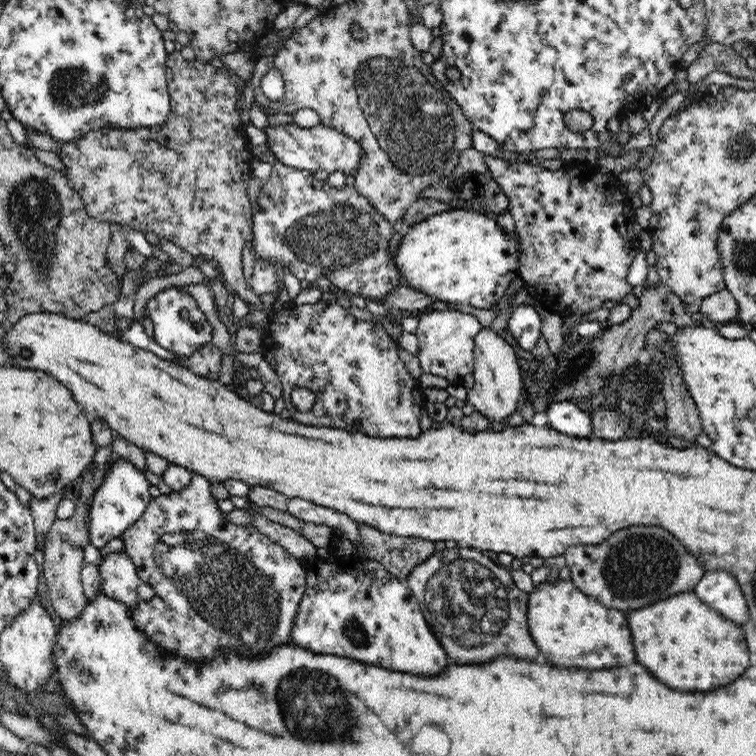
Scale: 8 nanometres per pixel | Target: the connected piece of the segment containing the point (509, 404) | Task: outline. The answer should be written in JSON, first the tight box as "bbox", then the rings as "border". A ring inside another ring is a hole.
{"bbox":[467,328,523,430],"border":[[[482,328],[474,338],[474,386],[467,392],[467,404],[472,404],[475,410],[483,414],[490,425],[490,429],[502,430],[506,420],[514,414],[523,399],[522,379],[520,379],[520,365],[514,348],[492,329]]]}

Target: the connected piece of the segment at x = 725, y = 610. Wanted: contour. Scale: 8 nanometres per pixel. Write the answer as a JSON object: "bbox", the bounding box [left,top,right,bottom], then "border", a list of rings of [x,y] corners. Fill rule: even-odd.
{"bbox":[694,570,750,626],"border":[[[726,570],[705,571],[694,594],[738,626],[744,626],[750,618],[745,595],[736,578]]]}

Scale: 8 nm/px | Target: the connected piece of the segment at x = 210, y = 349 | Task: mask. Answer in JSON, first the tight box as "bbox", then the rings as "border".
{"bbox":[174,342,222,381],"border":[[[208,342],[208,344],[200,346],[194,354],[181,357],[181,359],[182,361],[174,363],[190,369],[201,377],[218,381],[220,366],[222,366],[222,352],[214,343]]]}

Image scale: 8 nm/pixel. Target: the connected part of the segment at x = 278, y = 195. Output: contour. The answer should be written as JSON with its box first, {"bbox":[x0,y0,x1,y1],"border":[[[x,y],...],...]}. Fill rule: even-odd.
{"bbox":[251,161,403,301],"border":[[[275,161],[272,163],[270,179],[257,195],[257,211],[253,213],[251,233],[256,258],[269,260],[279,272],[288,268],[304,285],[315,285],[318,278],[328,278],[331,284],[342,290],[382,301],[394,288],[403,284],[402,273],[398,271],[392,257],[395,249],[388,249],[388,242],[397,229],[396,223],[384,218],[355,186],[335,188],[329,186],[327,180],[315,178],[313,172],[298,170]]]}

